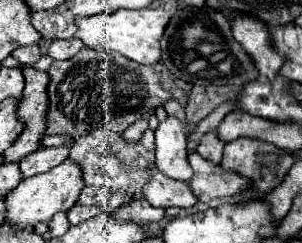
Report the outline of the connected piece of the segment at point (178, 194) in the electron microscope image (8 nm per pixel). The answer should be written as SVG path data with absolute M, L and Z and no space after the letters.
M152 168L152 176L144 186L144 198L158 208L168 208L168 206L192 208L198 202L190 184L172 180L164 176L158 168Z

